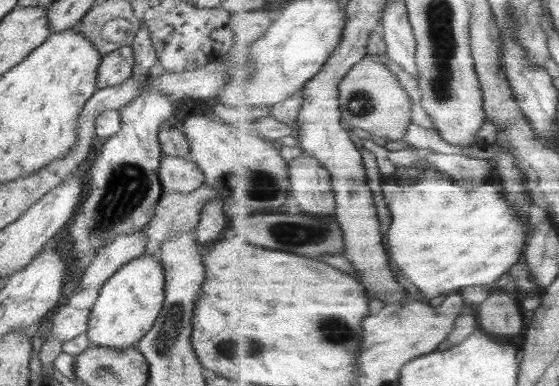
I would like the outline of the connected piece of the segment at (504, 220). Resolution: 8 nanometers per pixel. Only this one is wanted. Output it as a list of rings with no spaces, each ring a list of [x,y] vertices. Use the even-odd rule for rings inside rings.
[[[431,168],[426,177],[419,179],[415,185],[402,186],[397,182],[386,183],[382,187],[385,202],[392,210],[394,219],[388,232],[390,252],[403,275],[419,288],[428,301],[461,292],[464,287],[472,285],[490,286],[502,279],[525,256],[527,245],[536,231],[536,226],[528,222],[528,217],[523,217],[513,207],[502,183],[487,183],[478,189],[464,189],[453,177]]]

